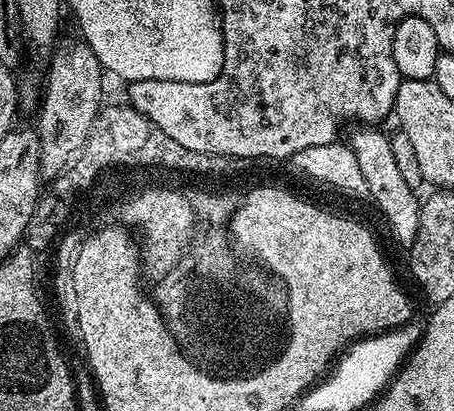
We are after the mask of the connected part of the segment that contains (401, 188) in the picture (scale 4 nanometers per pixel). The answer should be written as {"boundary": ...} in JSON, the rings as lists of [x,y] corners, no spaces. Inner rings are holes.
{"boundary":[[[361,126],[356,129],[358,132],[347,144],[352,148],[358,159],[358,164],[363,170],[363,176],[367,182],[368,199],[373,199],[377,203],[379,211],[385,215],[385,220],[389,223],[389,228],[393,231],[393,236],[404,246],[412,245],[415,234],[419,230],[419,214],[421,213],[421,200],[418,193],[411,186],[407,186],[403,173],[395,163],[395,153],[391,151],[391,142],[386,133],[377,131],[373,126]]]}

